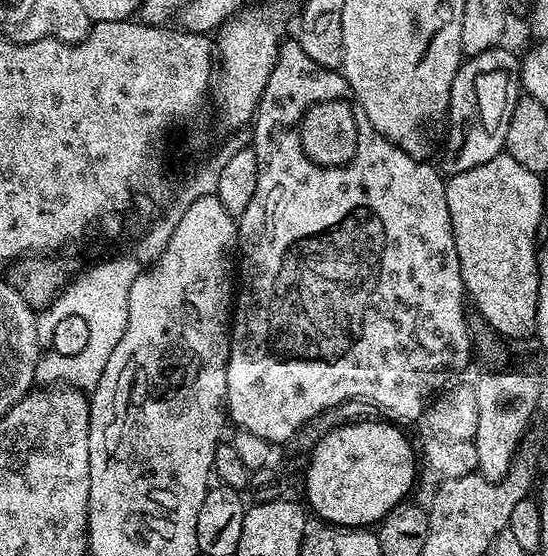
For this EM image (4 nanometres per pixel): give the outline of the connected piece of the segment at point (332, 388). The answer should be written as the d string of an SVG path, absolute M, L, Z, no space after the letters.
M295 37L284 38L279 45L275 68L273 73L269 73L265 93L261 93L250 131L249 143L257 157L257 189L253 189L253 201L249 201L249 209L245 209L245 213L237 219L237 294L233 299L233 322L229 328L231 352L227 362L225 404L230 422L232 419L238 430L253 433L266 443L283 445L294 437L305 421L348 401L376 403L384 407L392 415L388 416L395 421L422 420L428 404L455 379L453 377L458 371L466 369L471 359L471 331L467 328L467 315L463 312L465 292L457 245L453 241L444 176L436 168L435 172L430 162L414 159L381 137L381 133L369 125L365 109L361 109L353 89L349 89L342 74L338 70L317 65L317 61L312 61L305 54L305 49L301 49Z

